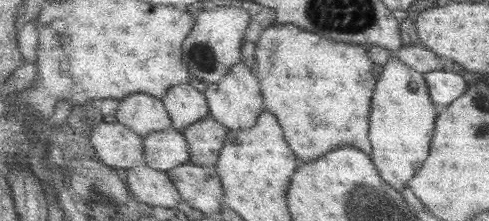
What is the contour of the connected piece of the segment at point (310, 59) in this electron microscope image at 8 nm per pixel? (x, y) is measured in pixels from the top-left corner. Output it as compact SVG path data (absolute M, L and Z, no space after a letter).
M277 23L263 33L255 58L268 110L283 122L299 160L315 162L344 146L374 153L370 130L379 78L363 46L339 42L295 24Z

